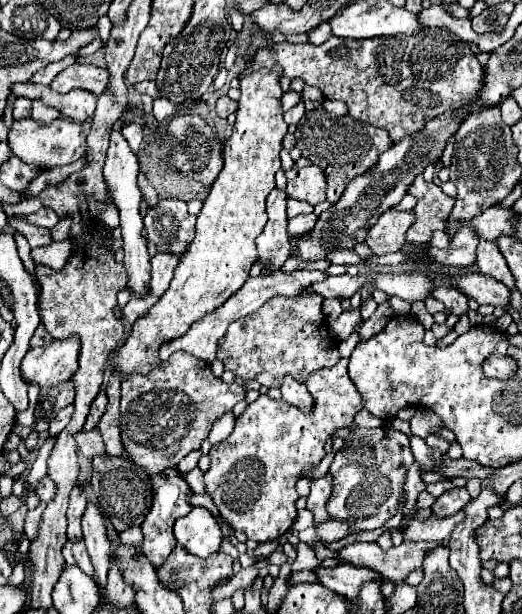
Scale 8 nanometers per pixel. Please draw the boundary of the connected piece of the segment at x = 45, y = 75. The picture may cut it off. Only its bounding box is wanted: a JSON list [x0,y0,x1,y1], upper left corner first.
[31,56,76,86]

